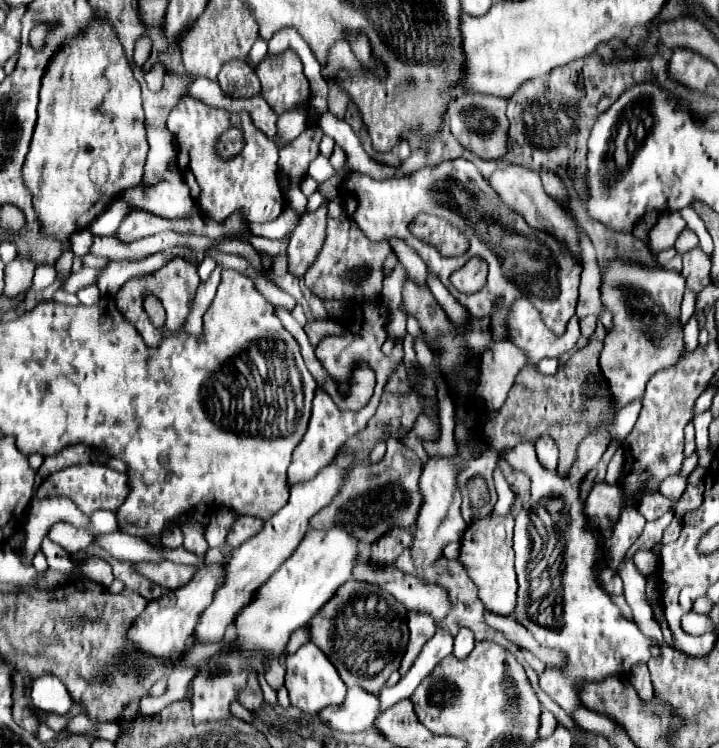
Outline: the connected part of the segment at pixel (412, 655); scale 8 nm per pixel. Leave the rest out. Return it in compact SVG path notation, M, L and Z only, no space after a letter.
M408 610L406 614L408 618L408 630L410 630L410 640L408 640L408 648L406 648L406 654L402 658L402 664L400 664L400 674L404 676L410 666L414 664L416 656L420 654L422 646L434 636L436 632L436 624L434 624L434 618L430 614L424 614L424 612L416 612L416 610Z

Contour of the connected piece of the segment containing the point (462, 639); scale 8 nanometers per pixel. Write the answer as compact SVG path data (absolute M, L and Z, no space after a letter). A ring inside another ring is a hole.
M460 628L458 636L454 638L454 650L452 656L456 656L458 660L464 660L474 648L474 634L470 628Z

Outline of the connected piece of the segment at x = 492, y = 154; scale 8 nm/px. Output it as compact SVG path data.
M458 94L458 98L454 102L450 102L450 106L448 106L446 120L448 120L450 132L466 150L470 150L472 154L476 154L482 160L500 160L508 152L508 118L504 112L506 112L504 98L496 98L496 96L488 96L488 94Z

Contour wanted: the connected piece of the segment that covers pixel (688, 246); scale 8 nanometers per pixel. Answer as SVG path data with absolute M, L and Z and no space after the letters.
M688 228L682 230L680 236L678 236L678 240L676 240L676 244L674 244L674 248L676 248L678 254L684 254L684 252L690 252L690 250L698 248L698 238L696 238L696 234L694 234L692 230L688 230Z

